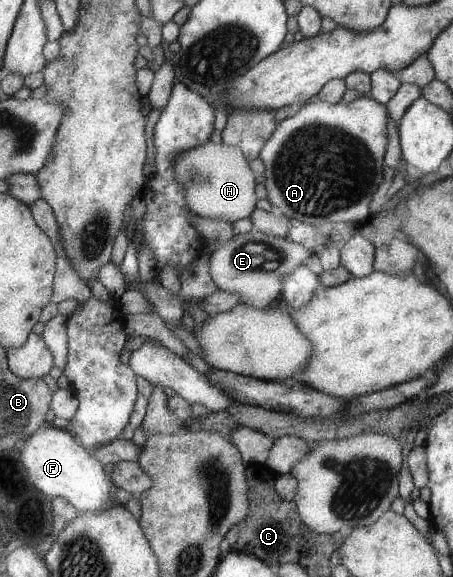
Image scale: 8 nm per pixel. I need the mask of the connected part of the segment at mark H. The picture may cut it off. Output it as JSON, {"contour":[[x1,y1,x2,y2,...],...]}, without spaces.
{"contour":[[207,141,203,146,179,152,173,170,177,182,181,182,185,188,187,208,194,215,233,223,241,218,250,217,256,209,255,203,258,198,255,174,239,146]]}

